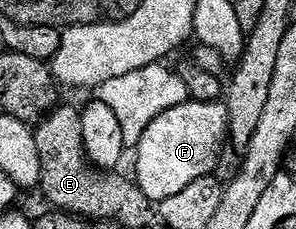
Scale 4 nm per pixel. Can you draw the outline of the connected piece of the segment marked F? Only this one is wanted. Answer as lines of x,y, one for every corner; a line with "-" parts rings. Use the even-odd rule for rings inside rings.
189,99
185,105
158,115
158,119
146,127
134,150
134,180
153,203
170,199
170,195
178,195
178,191
190,187
194,179
202,179
215,170
212,168
220,157
220,144
225,144
227,136
228,108
223,103

